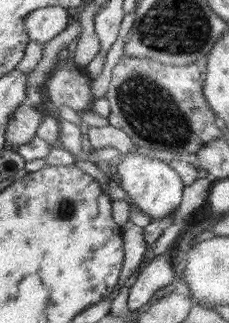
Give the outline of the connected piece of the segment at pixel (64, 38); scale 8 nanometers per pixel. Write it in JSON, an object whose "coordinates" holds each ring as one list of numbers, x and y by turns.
{"coordinates":[[73,21,67,24,67,27,57,37,44,43,43,58,27,76,27,103,35,107,43,104,39,89,43,87,50,73,57,68,55,66,57,54,61,49,65,49,73,39,78,39,81,33,80,23]]}

